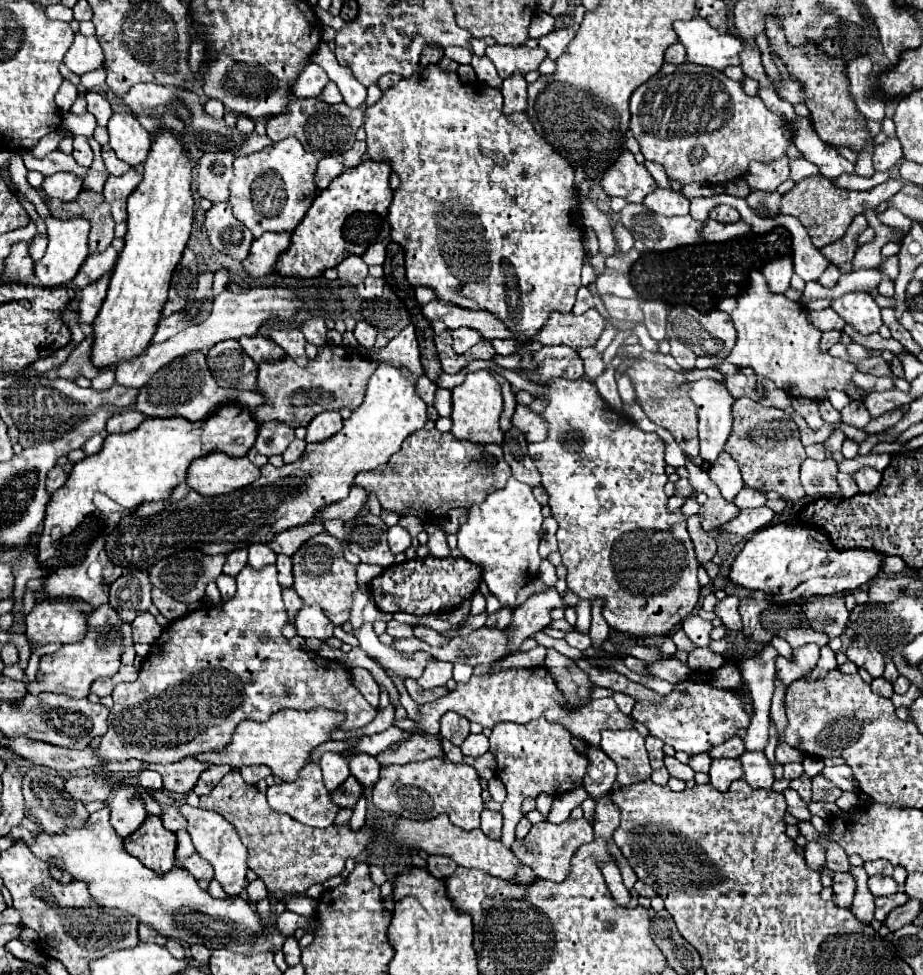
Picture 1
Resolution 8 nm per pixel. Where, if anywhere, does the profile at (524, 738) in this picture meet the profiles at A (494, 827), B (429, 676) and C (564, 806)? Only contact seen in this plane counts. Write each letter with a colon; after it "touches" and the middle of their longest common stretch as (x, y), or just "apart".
A: touches (502, 825)
B: apart
C: touches (567, 791)

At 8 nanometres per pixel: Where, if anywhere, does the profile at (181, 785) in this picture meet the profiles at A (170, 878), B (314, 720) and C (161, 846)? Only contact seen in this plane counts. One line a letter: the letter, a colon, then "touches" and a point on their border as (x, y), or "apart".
A: apart
B: touches (202, 760)
C: apart

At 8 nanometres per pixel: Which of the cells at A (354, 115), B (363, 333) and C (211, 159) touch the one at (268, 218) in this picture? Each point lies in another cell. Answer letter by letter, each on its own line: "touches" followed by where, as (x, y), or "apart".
A: touches (301, 144)
B: apart
C: touches (231, 179)

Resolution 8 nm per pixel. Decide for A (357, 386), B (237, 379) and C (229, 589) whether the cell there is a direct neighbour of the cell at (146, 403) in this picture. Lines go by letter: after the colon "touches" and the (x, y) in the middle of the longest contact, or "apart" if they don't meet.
A: touches (263, 398)
B: touches (219, 384)
C: apart

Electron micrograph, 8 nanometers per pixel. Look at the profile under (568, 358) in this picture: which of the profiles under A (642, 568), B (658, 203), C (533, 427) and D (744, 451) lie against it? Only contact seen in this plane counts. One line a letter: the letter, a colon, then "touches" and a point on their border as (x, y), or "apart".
A: touches (563, 378)
B: apart
C: apart
D: apart

